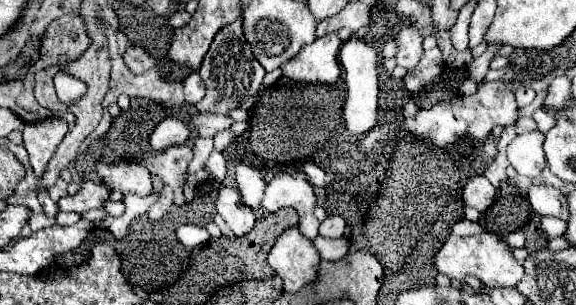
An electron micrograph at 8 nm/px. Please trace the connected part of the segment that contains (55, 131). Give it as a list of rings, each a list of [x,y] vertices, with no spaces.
[[[46,118],[42,122],[24,126],[24,146],[38,178],[42,178],[42,168],[46,168],[66,132],[68,124],[62,118]]]

